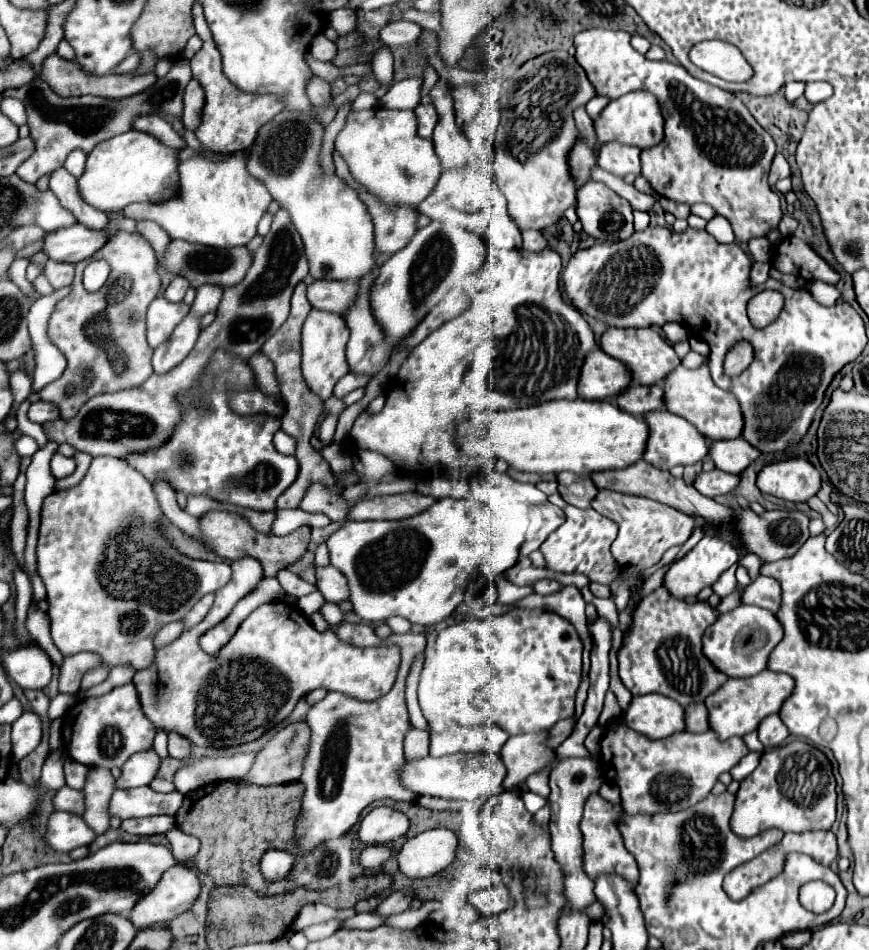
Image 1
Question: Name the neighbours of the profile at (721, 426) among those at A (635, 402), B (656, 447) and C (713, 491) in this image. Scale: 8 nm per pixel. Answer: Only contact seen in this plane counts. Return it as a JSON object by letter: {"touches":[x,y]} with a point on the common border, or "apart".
{"A":{"touches":[664,395]},"B":{"touches":[689,422]},"C":"apart"}

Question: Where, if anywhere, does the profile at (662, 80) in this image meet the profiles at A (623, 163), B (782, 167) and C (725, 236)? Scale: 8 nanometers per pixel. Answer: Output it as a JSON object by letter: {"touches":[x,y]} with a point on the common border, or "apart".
{"A":{"touches":[640,162]},"B":{"touches":[769,171]},"C":{"touches":[729,224]}}

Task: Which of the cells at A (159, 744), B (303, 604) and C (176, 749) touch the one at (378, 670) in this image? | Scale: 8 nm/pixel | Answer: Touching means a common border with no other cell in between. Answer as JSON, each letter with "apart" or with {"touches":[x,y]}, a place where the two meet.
{"A":{"touches":[163,730]},"B":{"touches":[299,609]},"C":{"touches":[181,736]}}

